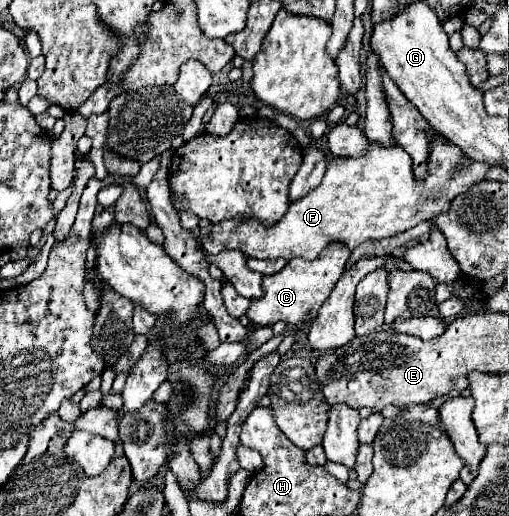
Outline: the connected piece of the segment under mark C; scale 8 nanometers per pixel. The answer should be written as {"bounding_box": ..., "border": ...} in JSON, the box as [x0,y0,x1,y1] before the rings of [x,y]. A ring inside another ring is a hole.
{"bounding_box":[245,243,351,325],"border":[[[341,243],[327,245],[317,259],[305,261],[305,259],[291,259],[277,275],[263,277],[263,297],[251,299],[249,311],[245,317],[255,325],[273,325],[277,321],[285,323],[297,323],[301,319],[307,319],[307,315],[315,317],[321,303],[329,297],[335,283],[343,275],[343,267],[349,259],[351,251]]]}

